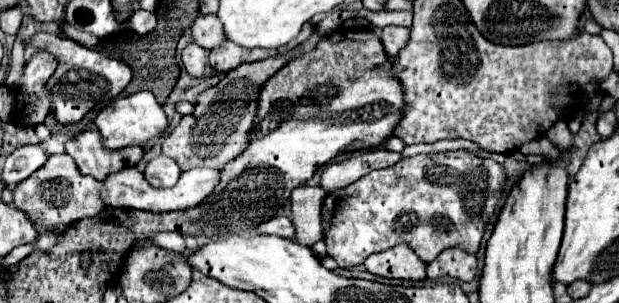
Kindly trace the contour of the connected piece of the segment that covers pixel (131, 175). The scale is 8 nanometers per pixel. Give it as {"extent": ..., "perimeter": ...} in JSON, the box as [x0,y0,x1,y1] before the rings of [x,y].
{"extent":[102,168,222,212],"perimeter":[[[128,168],[128,170],[114,172],[104,180],[102,198],[106,200],[108,206],[138,208],[138,210],[150,210],[150,212],[186,210],[186,208],[194,208],[194,206],[202,204],[202,200],[206,200],[206,196],[210,196],[210,192],[214,192],[214,188],[218,186],[220,174],[222,172],[216,170],[216,168],[192,168],[192,170],[182,172],[182,178],[178,180],[176,186],[172,186],[172,188],[152,188],[146,182],[144,174],[140,174],[136,168]]]}

